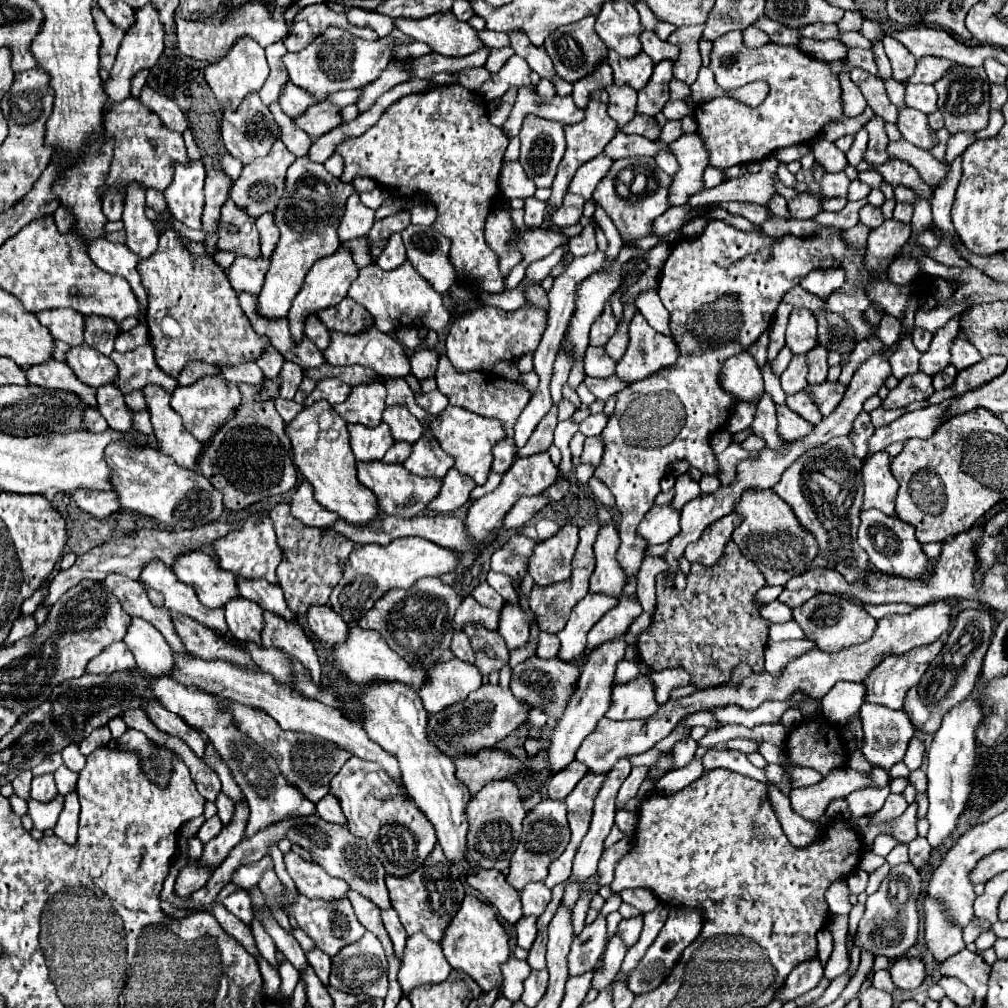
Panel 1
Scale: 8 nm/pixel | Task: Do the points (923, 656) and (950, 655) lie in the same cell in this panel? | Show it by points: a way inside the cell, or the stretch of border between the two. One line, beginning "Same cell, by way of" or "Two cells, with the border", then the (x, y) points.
Two cells, with the border (904, 709), (903, 704), (905, 703), (908, 691), (920, 682), (930, 663), (940, 654), (942, 647), (945, 645), (946, 637)

